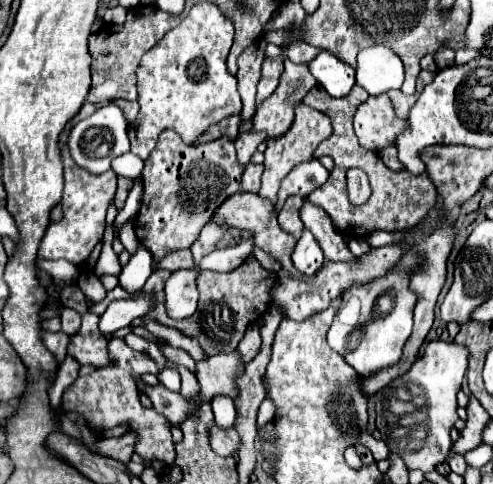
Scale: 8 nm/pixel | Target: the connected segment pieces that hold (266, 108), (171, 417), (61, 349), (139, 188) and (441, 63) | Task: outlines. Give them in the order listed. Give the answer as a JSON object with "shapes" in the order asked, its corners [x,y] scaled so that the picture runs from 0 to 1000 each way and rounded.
{"shapes":[[[[584,118],[576,124],[576,153],[564,182],[519,227],[515,269],[535,269],[544,285],[572,281],[596,248],[596,223],[613,211],[629,182],[645,169],[633,161],[625,132],[598,132]]],[[[284,793],[284,810],[292,810],[308,826],[312,843],[320,843],[320,851],[337,860],[345,876],[369,876],[377,855],[389,847],[389,831],[377,831],[361,810],[349,810],[329,793]]],[[[89,686],[89,711],[101,727],[110,727],[114,744],[126,748],[134,740],[134,715],[138,715],[138,690],[130,686]]],[[[272,372],[268,390],[260,403],[247,434],[241,436],[231,455],[231,486],[239,490],[243,467],[270,450],[280,440],[284,421],[288,419],[290,376],[288,372]]],[[[892,99],[892,103],[880,112],[880,124],[884,124],[884,136],[888,136],[888,140],[917,136],[917,132],[921,132],[921,103],[913,103],[913,99]]]]}

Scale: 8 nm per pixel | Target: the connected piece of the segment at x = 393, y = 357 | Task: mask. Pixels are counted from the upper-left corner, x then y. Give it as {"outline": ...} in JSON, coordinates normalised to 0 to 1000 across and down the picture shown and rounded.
{"outline":[[[799,558],[742,587],[714,587],[686,628],[677,665],[665,682],[665,715],[682,723],[726,773],[763,769],[803,752],[836,686],[836,653],[848,612],[832,599],[840,558]]]}

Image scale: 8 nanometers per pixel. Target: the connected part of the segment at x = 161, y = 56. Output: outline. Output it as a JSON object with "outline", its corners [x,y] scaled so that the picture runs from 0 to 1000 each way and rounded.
{"outline":[[[398,8],[381,33],[349,58],[316,95],[284,124],[276,145],[280,178],[280,244],[264,256],[268,314],[296,331],[316,302],[320,277],[349,264],[377,298],[389,298],[414,264],[491,227],[479,161],[458,145],[475,58],[434,8]]]}

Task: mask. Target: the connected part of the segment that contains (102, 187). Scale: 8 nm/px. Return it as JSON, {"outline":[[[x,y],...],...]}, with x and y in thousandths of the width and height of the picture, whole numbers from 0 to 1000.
{"outline":[[[126,302],[126,335],[130,362],[130,390],[126,401],[126,434],[130,450],[122,459],[101,459],[89,492],[81,500],[77,529],[89,537],[118,537],[134,533],[146,545],[170,545],[187,512],[207,496],[211,488],[211,455],[215,455],[215,434],[235,401],[235,360],[227,351],[191,364],[178,351],[162,347],[142,314],[138,302]]]}

